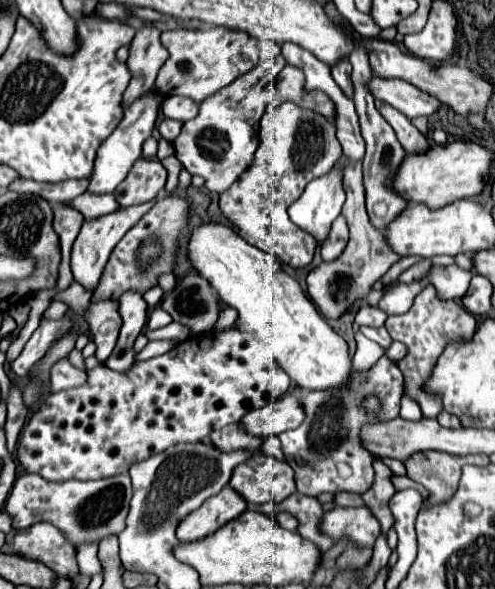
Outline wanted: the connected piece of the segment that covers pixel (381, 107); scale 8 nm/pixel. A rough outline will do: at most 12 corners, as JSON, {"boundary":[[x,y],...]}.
{"boundary":[[384,101],[376,109],[392,125],[406,153],[428,149],[406,115]]}

